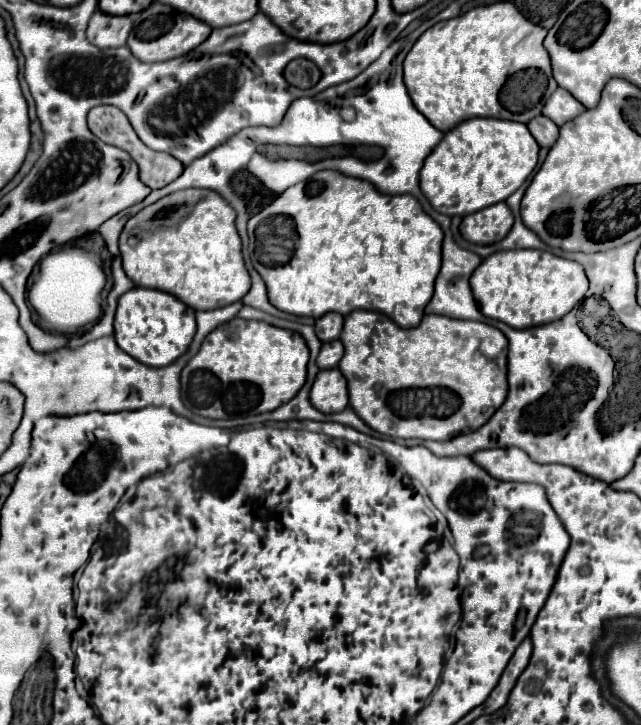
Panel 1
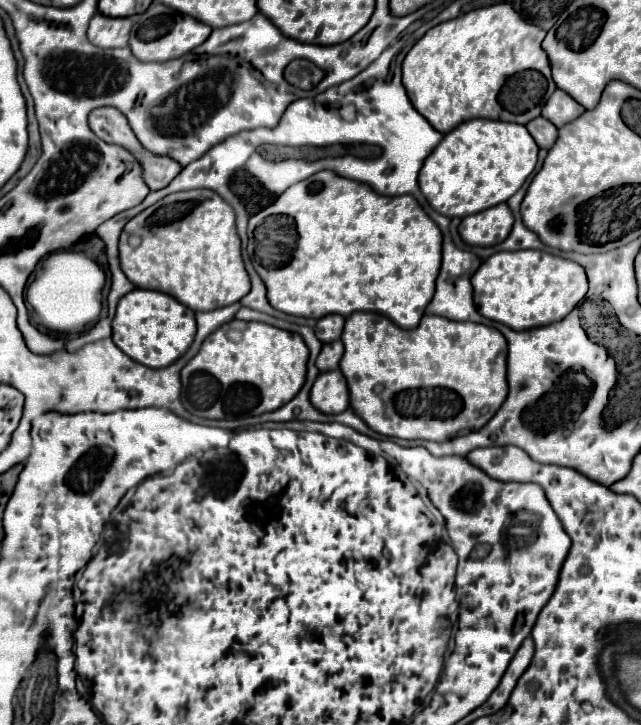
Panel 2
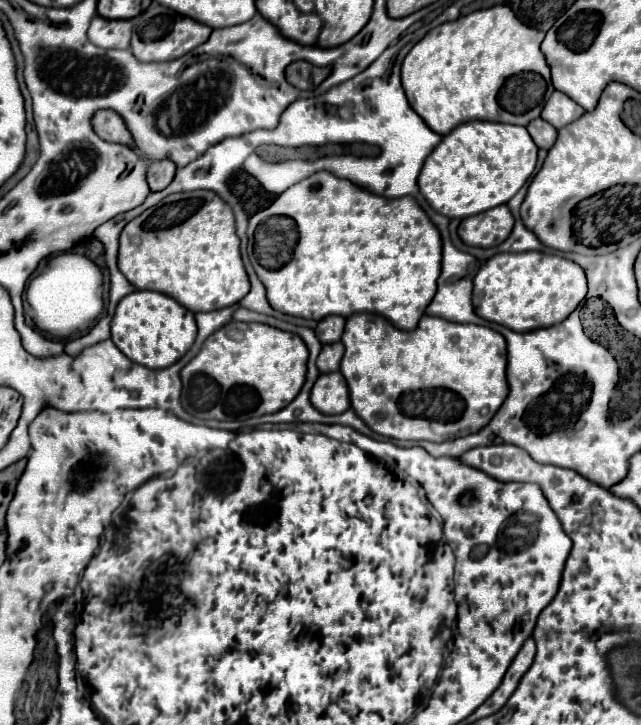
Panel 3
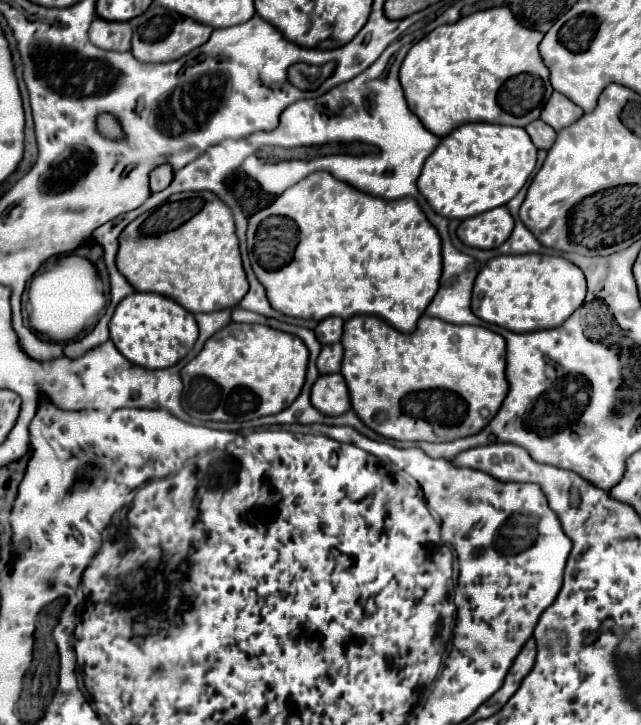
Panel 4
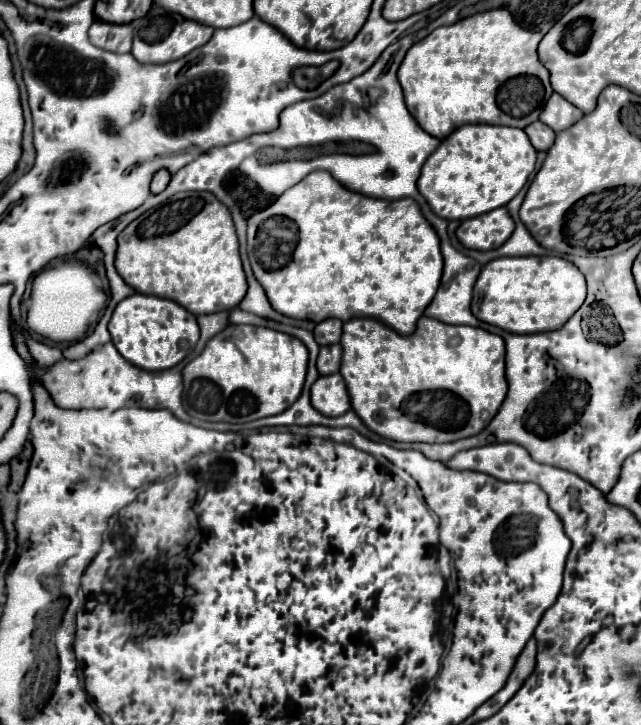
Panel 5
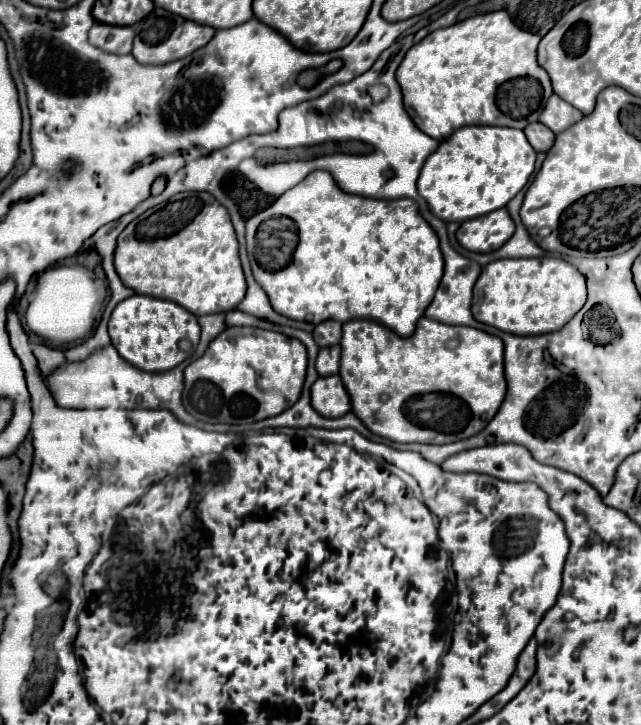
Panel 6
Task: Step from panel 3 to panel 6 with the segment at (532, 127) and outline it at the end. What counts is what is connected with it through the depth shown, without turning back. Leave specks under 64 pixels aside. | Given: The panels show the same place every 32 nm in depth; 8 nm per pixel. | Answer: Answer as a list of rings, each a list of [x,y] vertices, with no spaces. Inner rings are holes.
[[[540,122],[528,124],[528,128],[524,128],[524,134],[536,152],[548,152],[554,144],[554,138],[556,138],[554,132]]]

